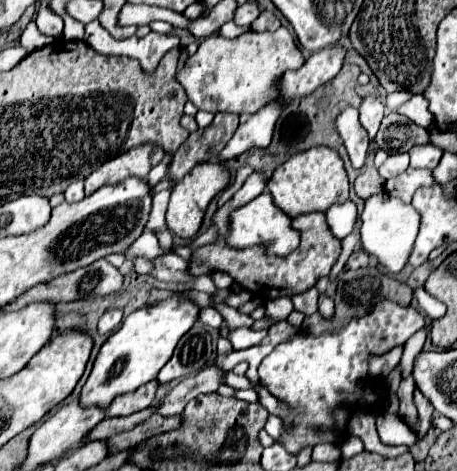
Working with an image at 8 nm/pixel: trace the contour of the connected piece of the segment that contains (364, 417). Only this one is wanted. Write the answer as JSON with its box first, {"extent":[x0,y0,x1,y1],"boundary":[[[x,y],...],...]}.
{"extent":[347,411,409,455],"boundary":[[[357,411],[355,415],[351,415],[347,431],[349,431],[349,435],[359,437],[365,445],[365,451],[369,451],[369,453],[399,455],[399,453],[405,453],[405,449],[409,449],[409,447],[387,447],[387,445],[383,445],[379,435],[377,435],[377,429],[375,429],[375,417],[369,411]]]}

